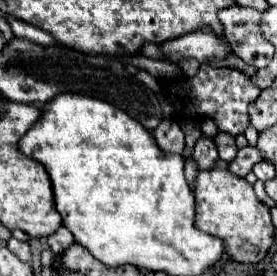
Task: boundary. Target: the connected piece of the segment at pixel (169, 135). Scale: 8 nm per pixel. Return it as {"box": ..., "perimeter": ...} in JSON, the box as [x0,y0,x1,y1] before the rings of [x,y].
{"box":[153,120,185,154],"perimeter":[[[163,120],[163,122],[159,124],[159,128],[155,128],[153,136],[155,136],[159,148],[165,150],[165,152],[181,154],[183,148],[185,148],[183,132],[181,132],[181,128],[179,128],[175,122],[171,122],[171,120]]]}

